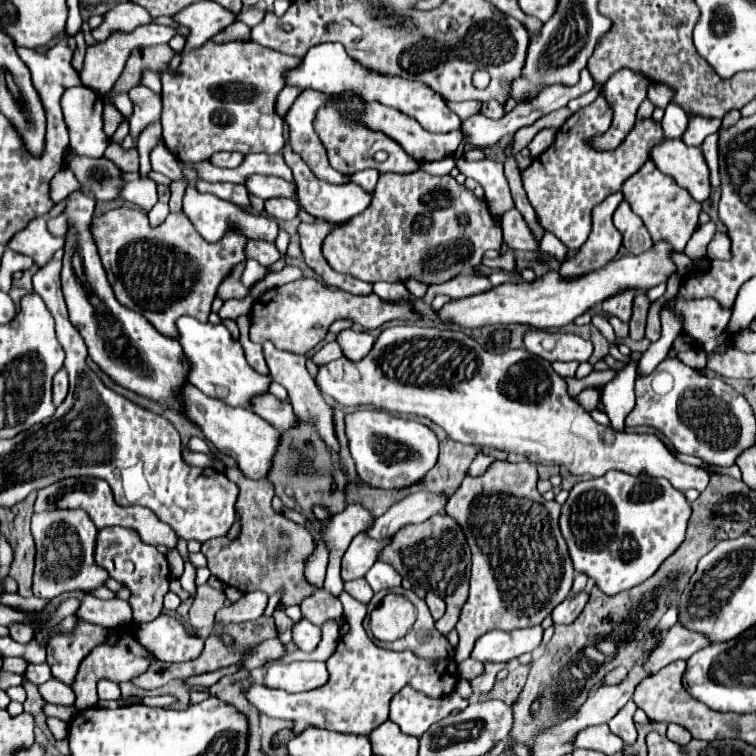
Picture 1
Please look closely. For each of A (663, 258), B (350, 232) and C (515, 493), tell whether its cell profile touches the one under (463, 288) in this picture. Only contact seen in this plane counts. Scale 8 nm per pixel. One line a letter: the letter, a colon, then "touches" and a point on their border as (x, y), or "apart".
A: touches (471, 295)
B: touches (449, 278)
C: apart

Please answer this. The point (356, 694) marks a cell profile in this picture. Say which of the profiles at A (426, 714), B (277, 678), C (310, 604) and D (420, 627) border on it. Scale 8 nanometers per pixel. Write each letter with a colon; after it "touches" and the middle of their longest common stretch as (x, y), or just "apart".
A: touches (413, 689)
B: touches (305, 690)
C: touches (341, 606)
D: touches (405, 650)

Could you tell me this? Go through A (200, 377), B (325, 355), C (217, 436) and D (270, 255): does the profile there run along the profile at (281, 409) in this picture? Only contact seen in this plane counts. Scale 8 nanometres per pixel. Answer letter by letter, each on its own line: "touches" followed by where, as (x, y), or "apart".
A: touches (257, 396)
B: apart
C: touches (265, 420)
D: apart

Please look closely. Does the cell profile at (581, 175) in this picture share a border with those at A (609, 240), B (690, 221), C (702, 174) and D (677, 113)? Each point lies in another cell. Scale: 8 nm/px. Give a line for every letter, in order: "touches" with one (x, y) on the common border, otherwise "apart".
A: touches (591, 215)
B: touches (633, 174)
C: touches (653, 148)
D: touches (662, 130)

